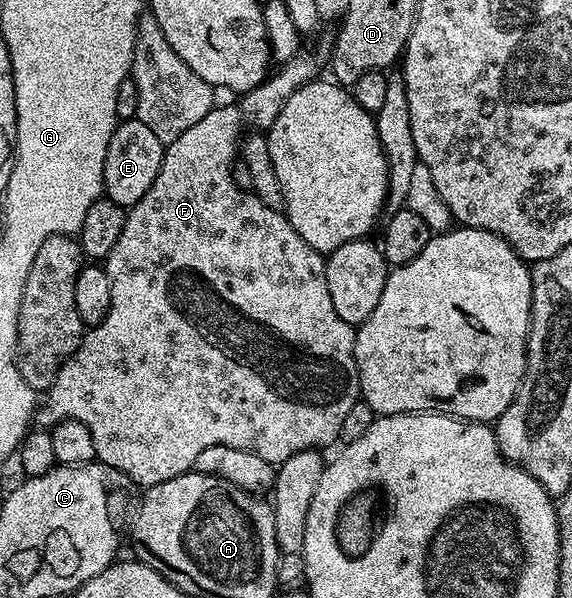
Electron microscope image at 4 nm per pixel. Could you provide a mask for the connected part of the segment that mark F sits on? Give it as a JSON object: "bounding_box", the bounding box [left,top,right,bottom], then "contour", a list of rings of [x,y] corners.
{"bounding_box":[37,45,360,487],"contour":[[[326,45],[316,50],[300,48],[287,62],[282,63],[268,77],[262,86],[246,91],[236,102],[227,102],[224,106],[215,104],[211,111],[201,120],[188,128],[177,140],[165,146],[161,168],[157,172],[157,180],[127,210],[125,228],[121,228],[121,237],[113,244],[113,252],[105,259],[105,269],[109,276],[109,284],[113,288],[113,300],[109,304],[109,316],[99,326],[92,326],[86,331],[81,344],[75,349],[75,355],[57,372],[57,380],[45,392],[44,400],[37,410],[37,422],[40,427],[50,428],[56,422],[72,418],[81,420],[85,428],[93,436],[93,448],[98,461],[107,466],[117,468],[125,477],[130,478],[136,487],[156,486],[165,480],[173,480],[177,476],[188,473],[194,467],[197,455],[204,448],[228,446],[241,448],[245,452],[253,452],[253,456],[261,456],[261,460],[278,464],[289,460],[297,452],[324,448],[330,442],[340,441],[341,423],[349,408],[360,401],[359,369],[355,363],[356,327],[345,324],[337,312],[333,312],[333,300],[329,296],[329,284],[325,284],[324,255],[314,250],[289,224],[286,213],[266,207],[252,191],[242,191],[234,183],[233,172],[240,153],[241,139],[248,132],[266,132],[271,129],[273,120],[285,108],[289,96],[297,92],[305,84],[316,81],[320,77],[319,69],[329,62],[329,50]]]}

